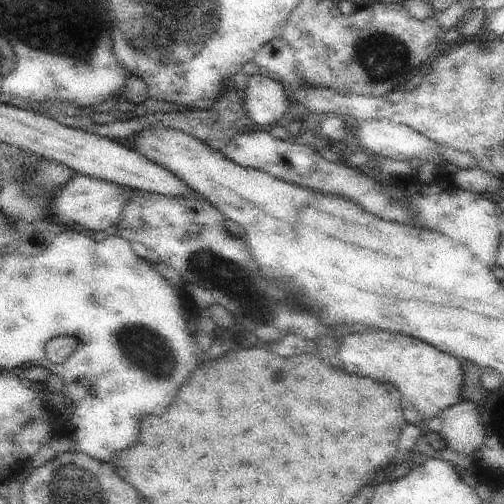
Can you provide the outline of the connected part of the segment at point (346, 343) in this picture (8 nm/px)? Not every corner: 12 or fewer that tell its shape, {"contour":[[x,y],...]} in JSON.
{"contour":[[367,326],[343,338],[350,374],[396,386],[420,428],[463,399],[460,359]]}

